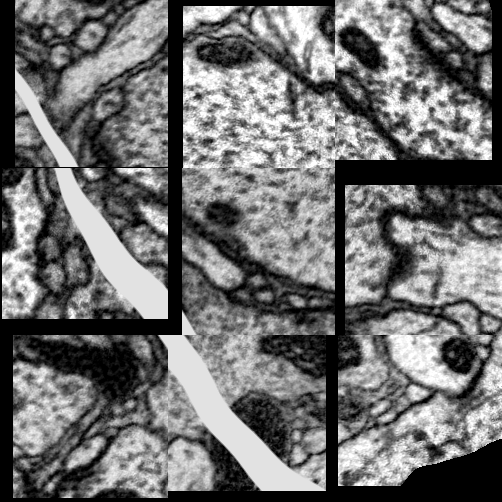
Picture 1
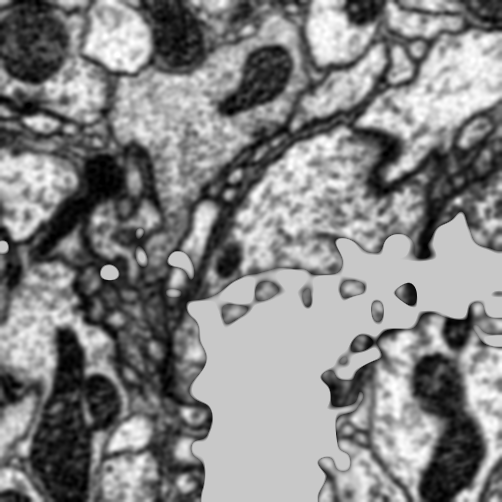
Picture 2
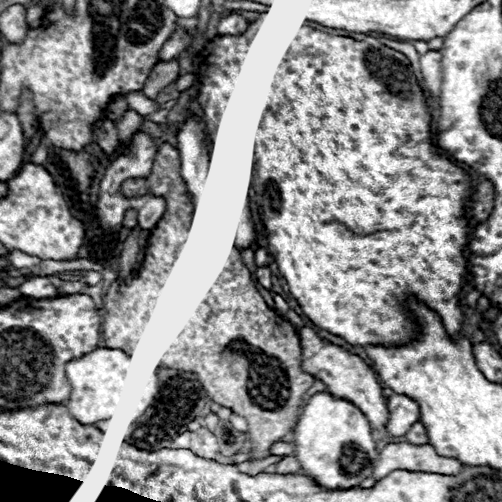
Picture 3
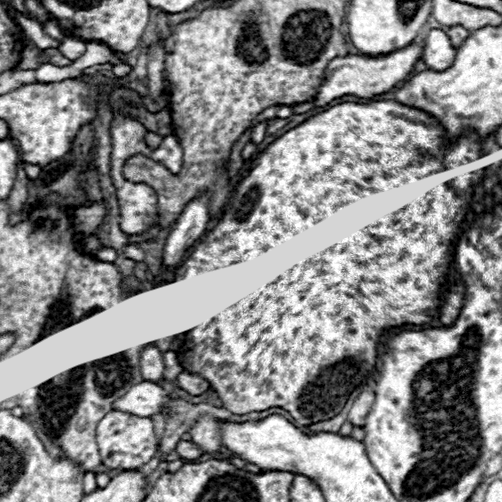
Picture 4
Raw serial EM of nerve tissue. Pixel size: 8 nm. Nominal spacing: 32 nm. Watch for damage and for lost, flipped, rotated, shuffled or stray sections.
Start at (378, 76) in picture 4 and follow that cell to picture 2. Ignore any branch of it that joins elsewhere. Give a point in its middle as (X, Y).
(344, 89)

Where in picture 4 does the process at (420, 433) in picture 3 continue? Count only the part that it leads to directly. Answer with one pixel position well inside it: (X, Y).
(458, 34)

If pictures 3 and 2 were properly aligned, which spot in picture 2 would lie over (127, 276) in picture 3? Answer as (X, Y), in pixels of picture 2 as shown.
(132, 147)

